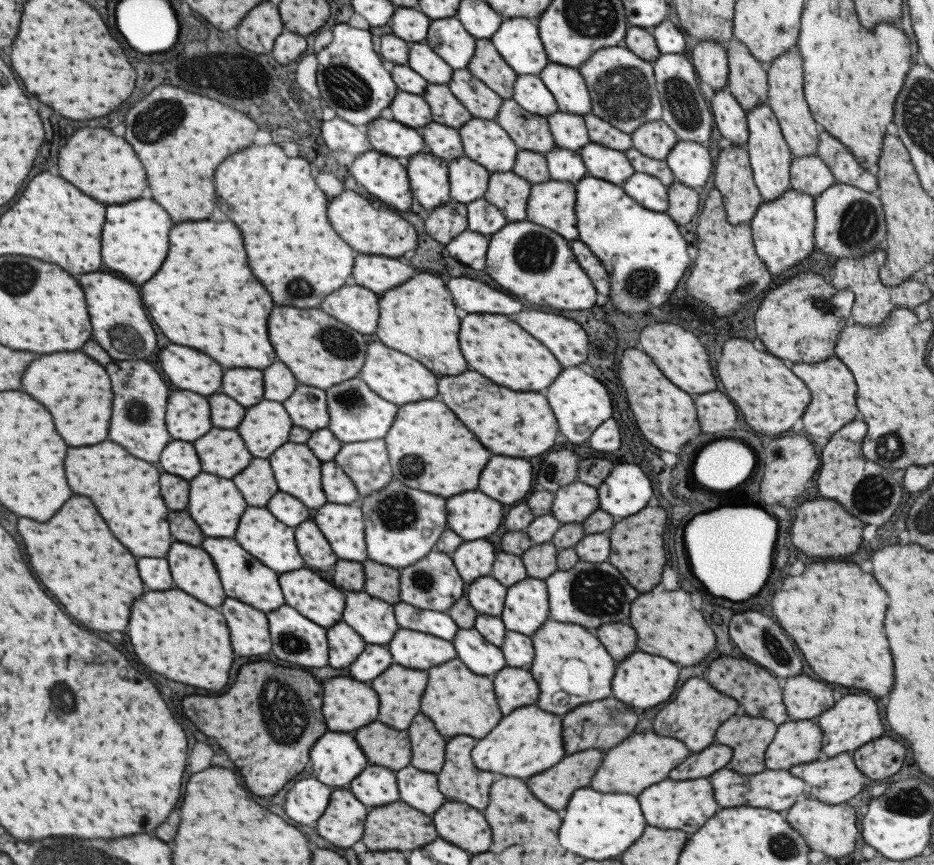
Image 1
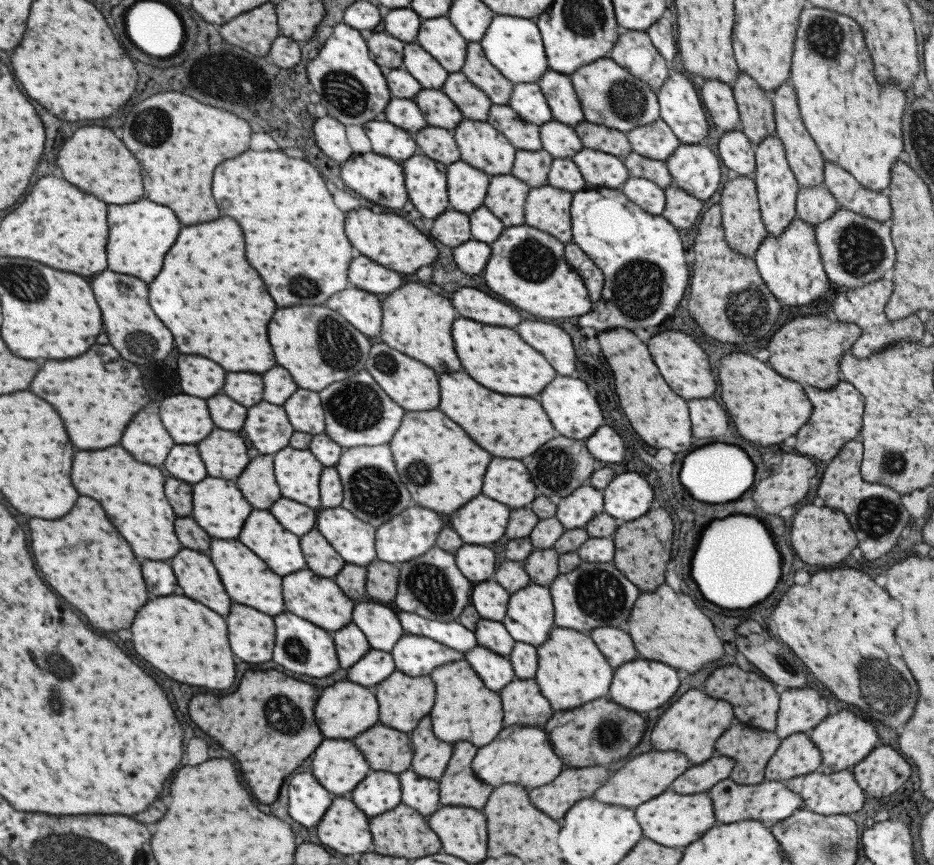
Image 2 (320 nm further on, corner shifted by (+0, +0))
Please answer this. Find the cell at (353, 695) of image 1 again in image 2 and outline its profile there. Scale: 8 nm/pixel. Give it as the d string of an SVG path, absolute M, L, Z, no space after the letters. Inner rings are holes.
M335 682L321 692L313 714L317 728L325 738L353 738L377 722L377 702L375 696L363 686L355 686L351 682Z

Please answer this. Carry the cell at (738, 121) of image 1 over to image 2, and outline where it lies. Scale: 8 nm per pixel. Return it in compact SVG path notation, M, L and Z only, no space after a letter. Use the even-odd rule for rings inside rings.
M738 129L724 132L717 143L717 156L721 164L738 176L751 176L754 172L754 146Z

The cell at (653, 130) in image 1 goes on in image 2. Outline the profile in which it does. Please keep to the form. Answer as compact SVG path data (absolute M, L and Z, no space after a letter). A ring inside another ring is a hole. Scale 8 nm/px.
M657 117L649 124L626 133L630 149L643 158L664 161L681 144L672 130Z

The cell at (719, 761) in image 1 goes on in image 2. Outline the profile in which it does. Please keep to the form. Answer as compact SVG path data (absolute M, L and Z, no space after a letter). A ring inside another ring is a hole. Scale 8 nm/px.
M711 758L699 766L687 768L669 788L675 794L695 794L695 792L705 792L719 780L725 780L733 768L731 758Z

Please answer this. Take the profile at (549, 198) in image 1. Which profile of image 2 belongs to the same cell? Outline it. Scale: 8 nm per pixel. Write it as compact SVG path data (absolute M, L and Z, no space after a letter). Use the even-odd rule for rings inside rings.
M549 185L528 190L524 224L550 234L564 245L571 243L570 202L572 193Z

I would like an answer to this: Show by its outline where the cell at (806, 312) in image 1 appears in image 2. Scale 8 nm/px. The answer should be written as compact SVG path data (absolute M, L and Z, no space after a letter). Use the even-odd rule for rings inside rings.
M825 315L794 317L781 325L767 344L771 368L793 382L803 382L821 390L833 388L841 379L839 361L843 353L850 351L851 344L860 335L860 328L848 322L831 322Z

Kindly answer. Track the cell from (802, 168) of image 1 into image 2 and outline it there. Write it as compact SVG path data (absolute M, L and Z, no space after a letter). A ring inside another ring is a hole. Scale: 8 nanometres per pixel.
M824 185L798 187L794 218L814 225L825 222L838 208L835 199Z

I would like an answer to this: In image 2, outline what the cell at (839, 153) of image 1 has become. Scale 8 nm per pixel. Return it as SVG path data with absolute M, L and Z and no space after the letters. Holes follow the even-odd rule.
M825 162L822 185L831 193L838 208L850 210L871 220L886 223L891 216L889 197L863 188L834 162Z

